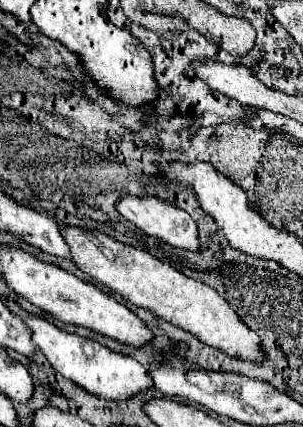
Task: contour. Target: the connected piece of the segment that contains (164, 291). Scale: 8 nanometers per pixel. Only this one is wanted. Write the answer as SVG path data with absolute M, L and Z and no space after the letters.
M60 225L60 233L68 243L72 261L78 265L78 269L94 277L98 283L106 285L108 289L116 291L118 295L122 295L132 305L144 307L156 313L158 317L190 331L202 343L218 347L228 355L254 359L254 361L260 359L258 335L254 335L254 331L250 331L238 319L232 307L212 287L204 285L202 281L186 277L184 273L170 267L168 263L162 263L160 259L152 257L148 251L124 245L102 231L96 231L96 229L84 231L80 227Z

